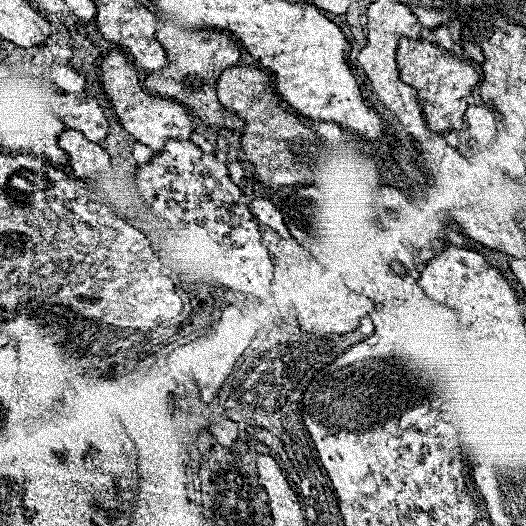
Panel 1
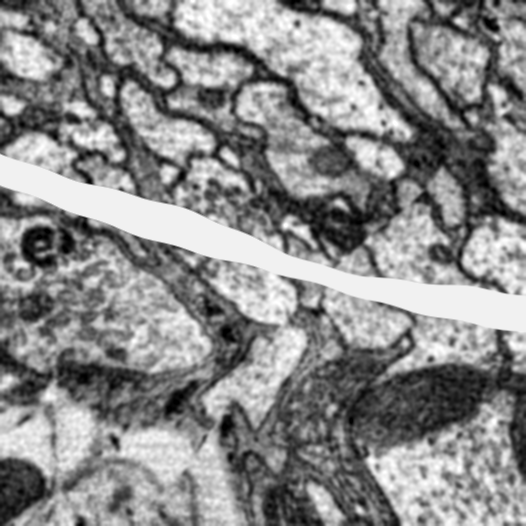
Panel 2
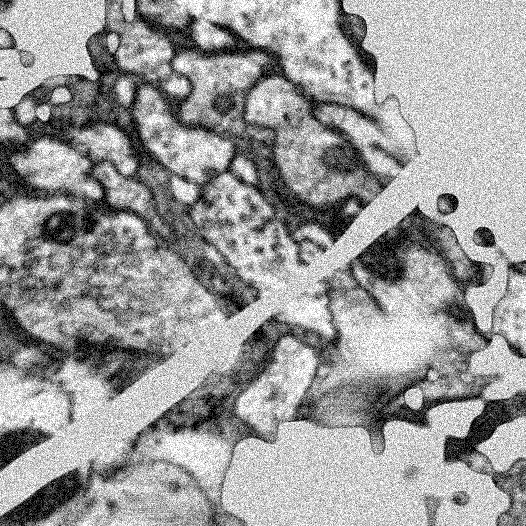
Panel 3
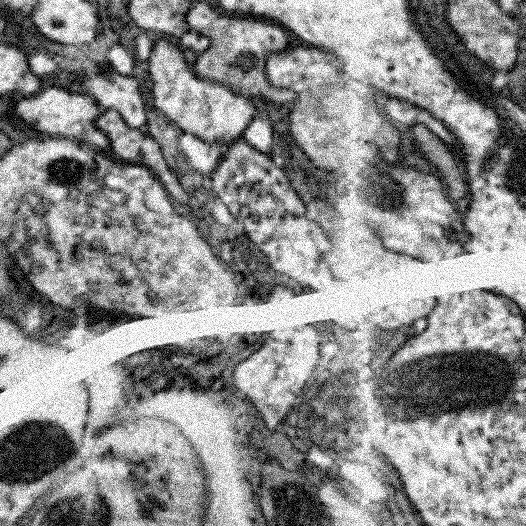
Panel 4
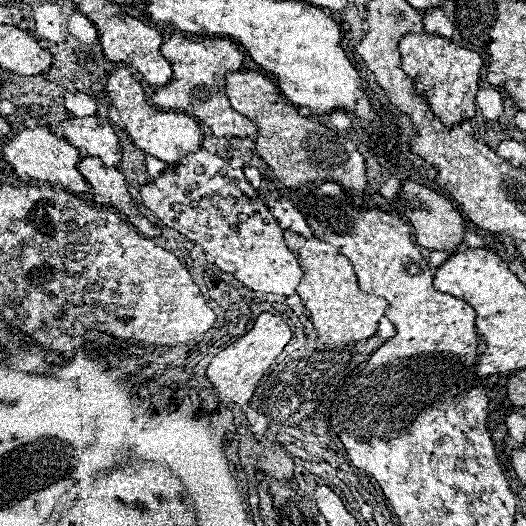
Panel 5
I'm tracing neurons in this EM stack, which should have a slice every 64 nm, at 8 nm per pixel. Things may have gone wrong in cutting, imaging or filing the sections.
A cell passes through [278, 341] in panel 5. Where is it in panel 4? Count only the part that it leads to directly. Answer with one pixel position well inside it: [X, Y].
[270, 380]

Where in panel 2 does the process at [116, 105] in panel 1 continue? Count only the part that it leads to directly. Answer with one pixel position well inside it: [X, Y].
[173, 138]

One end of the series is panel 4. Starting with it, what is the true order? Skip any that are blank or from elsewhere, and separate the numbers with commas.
4, 3, 2, 1, 5

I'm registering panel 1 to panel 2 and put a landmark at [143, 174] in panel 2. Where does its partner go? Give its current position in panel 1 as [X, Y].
[120, 155]

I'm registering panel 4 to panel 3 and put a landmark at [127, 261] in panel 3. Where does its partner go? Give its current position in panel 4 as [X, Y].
[137, 220]

